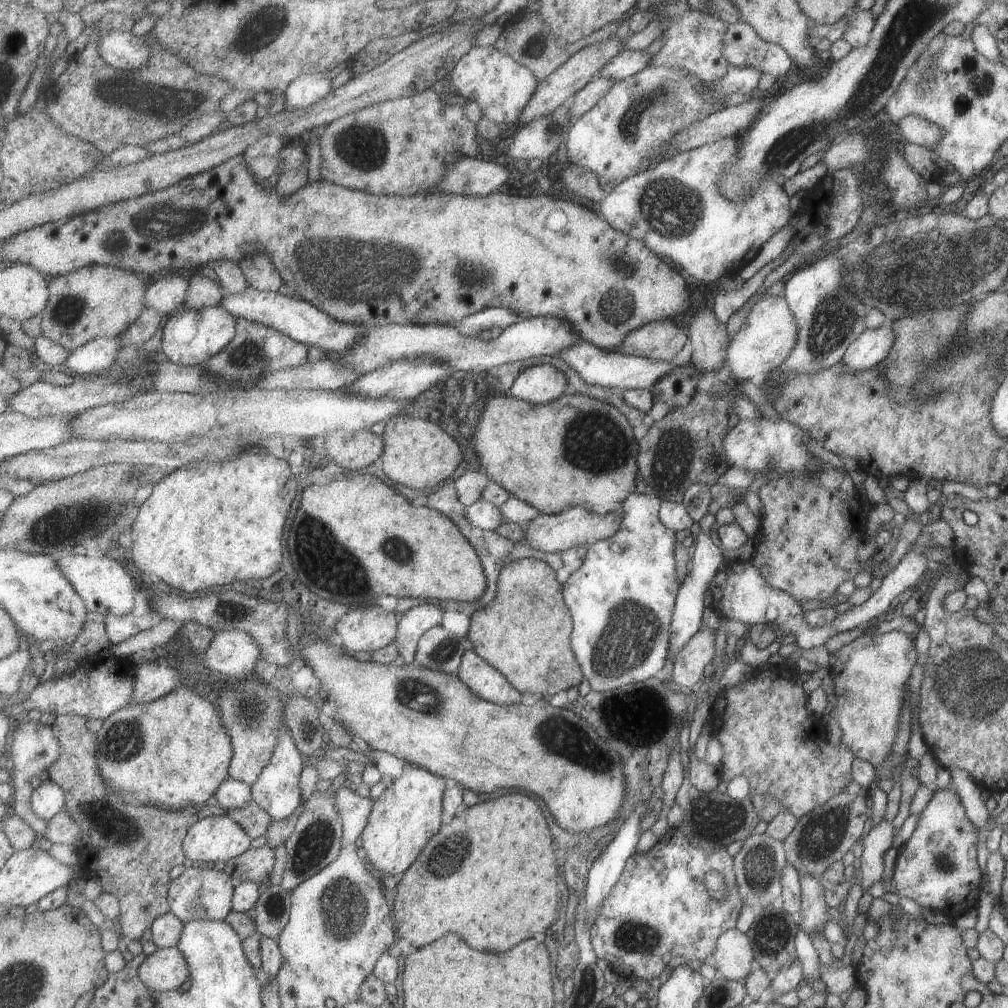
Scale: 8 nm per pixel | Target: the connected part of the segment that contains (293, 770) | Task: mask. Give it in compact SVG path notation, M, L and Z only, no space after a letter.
M283 724L280 727L278 745L270 765L252 785L254 801L258 802L261 808L267 810L274 819L290 817L298 809L298 806L303 804L301 780L302 772L306 766L301 755L294 742L294 736Z

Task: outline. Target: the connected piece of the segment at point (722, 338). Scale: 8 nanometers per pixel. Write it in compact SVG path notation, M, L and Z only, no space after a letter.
M701 305L689 318L687 336L692 346L692 360L701 372L716 371L725 361L729 339L725 325L718 323L715 313Z

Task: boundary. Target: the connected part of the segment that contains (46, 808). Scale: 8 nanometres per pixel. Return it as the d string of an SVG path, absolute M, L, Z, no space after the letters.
M44 777L32 796L34 814L50 821L64 808L66 808L65 791L55 781Z

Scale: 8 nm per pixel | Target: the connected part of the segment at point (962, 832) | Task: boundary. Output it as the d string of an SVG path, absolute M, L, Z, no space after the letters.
M944 781L942 787L932 791L915 829L896 851L889 892L911 898L918 906L938 910L953 920L967 914L976 909L982 883L976 846L976 828L969 822L953 783Z

